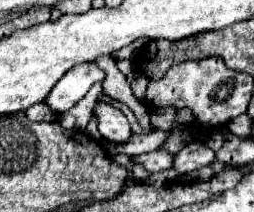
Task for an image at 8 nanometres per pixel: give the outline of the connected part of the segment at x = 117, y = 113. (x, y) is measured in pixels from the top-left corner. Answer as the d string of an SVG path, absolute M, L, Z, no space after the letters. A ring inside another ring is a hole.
M96 101L94 115L98 119L98 131L104 139L126 143L132 137L132 129L130 129L126 115L120 109L116 109L114 105Z

